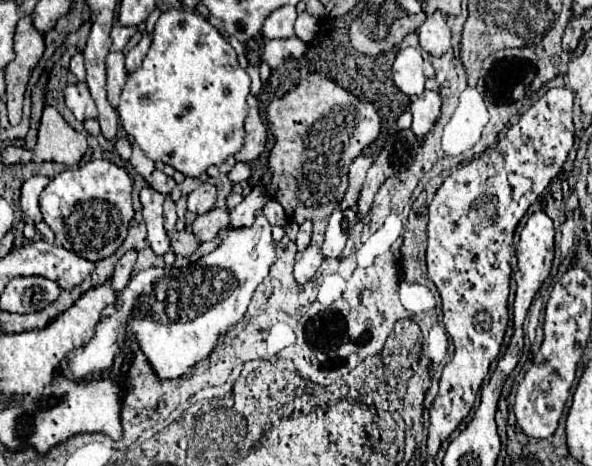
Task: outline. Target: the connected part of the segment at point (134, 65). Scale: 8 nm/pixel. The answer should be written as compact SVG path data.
M143 33L143 37L141 37L141 41L127 53L127 61L125 61L125 67L127 67L127 71L131 73L133 69L139 69L141 67L141 61L145 59L145 55L147 55L147 51L149 51L149 47L151 47L151 33Z

